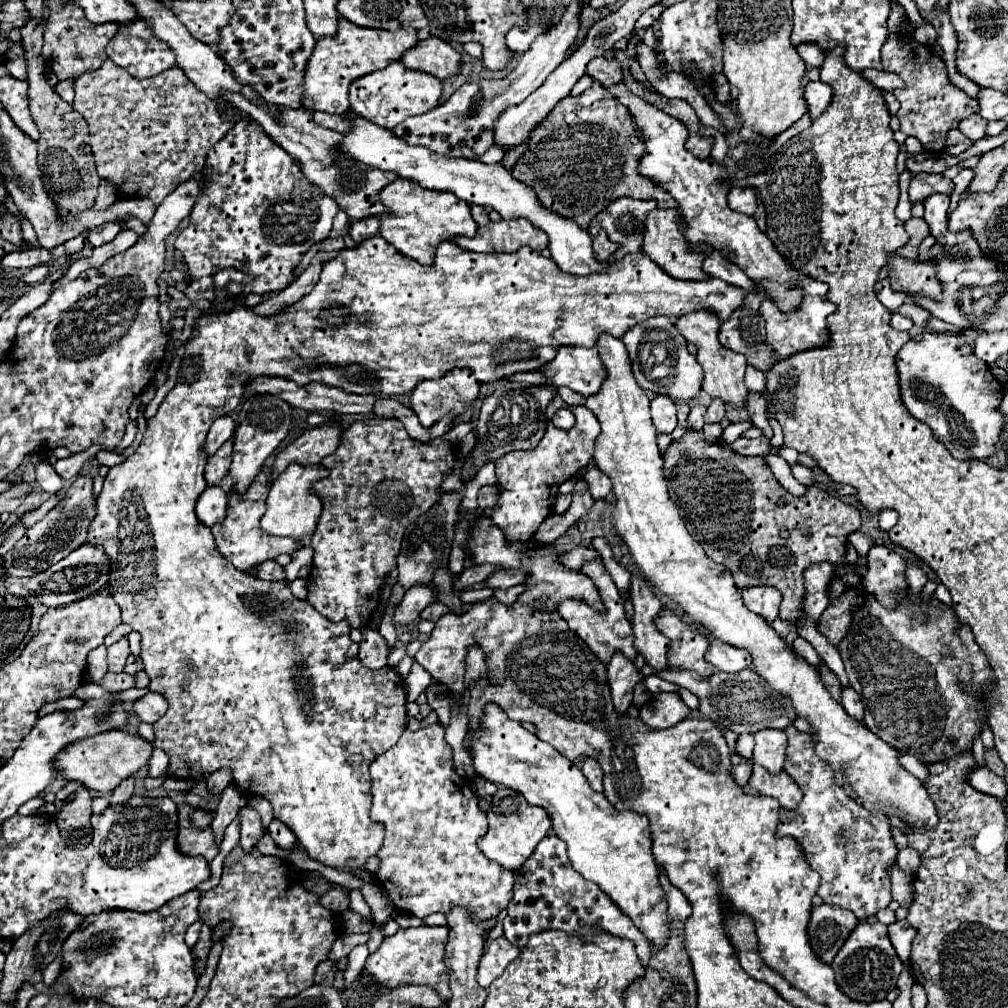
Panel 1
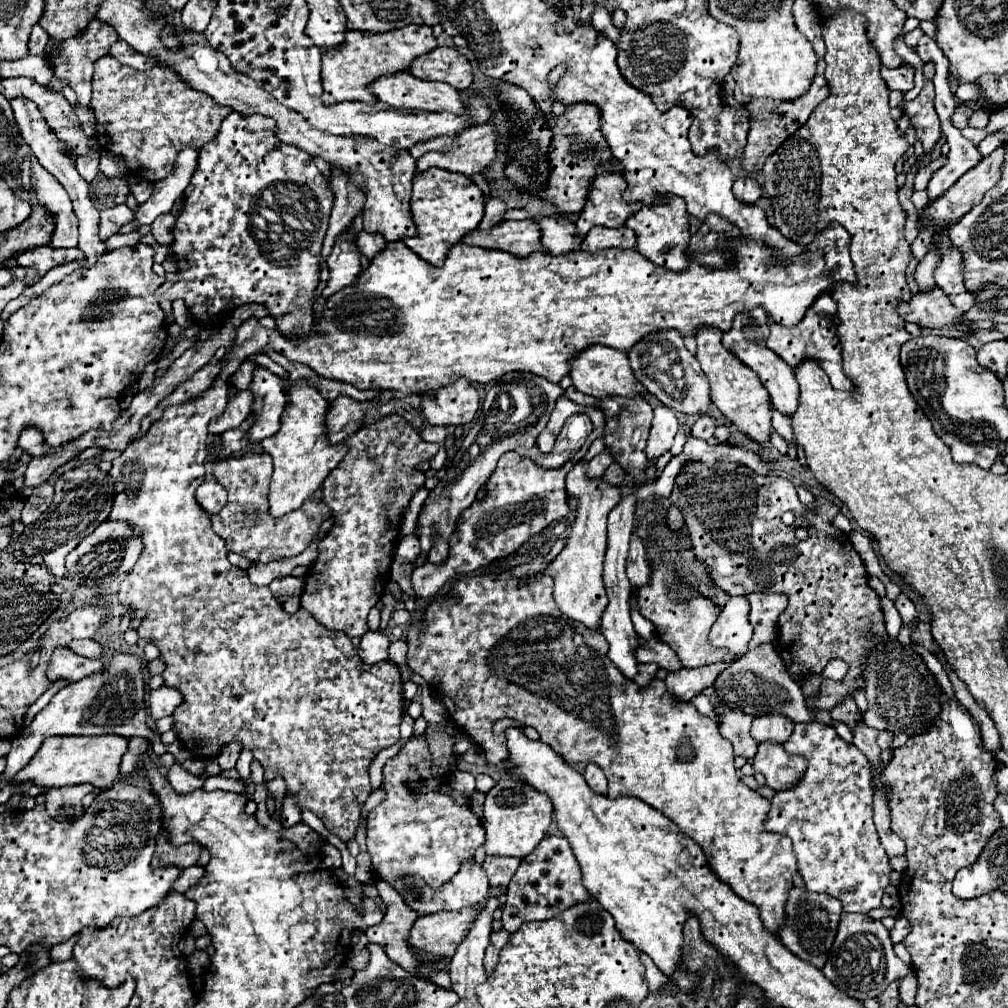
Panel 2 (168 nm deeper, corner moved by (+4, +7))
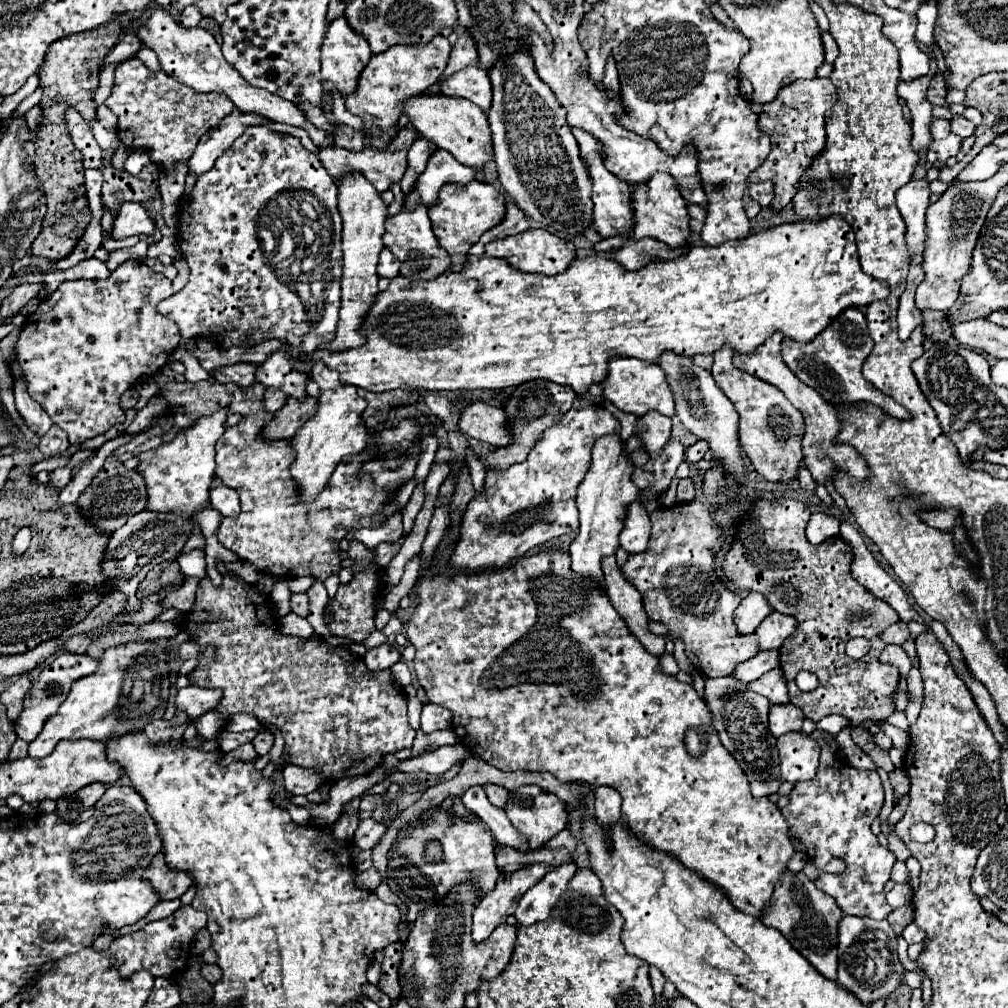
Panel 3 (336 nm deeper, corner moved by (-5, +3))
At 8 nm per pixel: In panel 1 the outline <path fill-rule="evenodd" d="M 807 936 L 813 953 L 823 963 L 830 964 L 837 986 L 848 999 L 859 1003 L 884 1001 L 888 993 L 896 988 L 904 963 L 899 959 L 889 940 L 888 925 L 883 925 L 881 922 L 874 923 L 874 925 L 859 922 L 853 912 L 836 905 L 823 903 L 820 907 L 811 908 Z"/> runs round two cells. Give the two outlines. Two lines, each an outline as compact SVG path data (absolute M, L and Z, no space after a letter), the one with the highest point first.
M823 903L820 907L812 907L807 936L813 953L823 963L830 964L833 962L833 958L837 955L838 951L841 950L841 947L843 947L847 937L849 937L858 924L859 921L853 912L849 912L847 909L839 906Z
M859 922L830 963L839 989L848 999L859 1003L886 1000L888 993L896 988L903 966L904 963L889 940L888 925L881 922L874 925Z

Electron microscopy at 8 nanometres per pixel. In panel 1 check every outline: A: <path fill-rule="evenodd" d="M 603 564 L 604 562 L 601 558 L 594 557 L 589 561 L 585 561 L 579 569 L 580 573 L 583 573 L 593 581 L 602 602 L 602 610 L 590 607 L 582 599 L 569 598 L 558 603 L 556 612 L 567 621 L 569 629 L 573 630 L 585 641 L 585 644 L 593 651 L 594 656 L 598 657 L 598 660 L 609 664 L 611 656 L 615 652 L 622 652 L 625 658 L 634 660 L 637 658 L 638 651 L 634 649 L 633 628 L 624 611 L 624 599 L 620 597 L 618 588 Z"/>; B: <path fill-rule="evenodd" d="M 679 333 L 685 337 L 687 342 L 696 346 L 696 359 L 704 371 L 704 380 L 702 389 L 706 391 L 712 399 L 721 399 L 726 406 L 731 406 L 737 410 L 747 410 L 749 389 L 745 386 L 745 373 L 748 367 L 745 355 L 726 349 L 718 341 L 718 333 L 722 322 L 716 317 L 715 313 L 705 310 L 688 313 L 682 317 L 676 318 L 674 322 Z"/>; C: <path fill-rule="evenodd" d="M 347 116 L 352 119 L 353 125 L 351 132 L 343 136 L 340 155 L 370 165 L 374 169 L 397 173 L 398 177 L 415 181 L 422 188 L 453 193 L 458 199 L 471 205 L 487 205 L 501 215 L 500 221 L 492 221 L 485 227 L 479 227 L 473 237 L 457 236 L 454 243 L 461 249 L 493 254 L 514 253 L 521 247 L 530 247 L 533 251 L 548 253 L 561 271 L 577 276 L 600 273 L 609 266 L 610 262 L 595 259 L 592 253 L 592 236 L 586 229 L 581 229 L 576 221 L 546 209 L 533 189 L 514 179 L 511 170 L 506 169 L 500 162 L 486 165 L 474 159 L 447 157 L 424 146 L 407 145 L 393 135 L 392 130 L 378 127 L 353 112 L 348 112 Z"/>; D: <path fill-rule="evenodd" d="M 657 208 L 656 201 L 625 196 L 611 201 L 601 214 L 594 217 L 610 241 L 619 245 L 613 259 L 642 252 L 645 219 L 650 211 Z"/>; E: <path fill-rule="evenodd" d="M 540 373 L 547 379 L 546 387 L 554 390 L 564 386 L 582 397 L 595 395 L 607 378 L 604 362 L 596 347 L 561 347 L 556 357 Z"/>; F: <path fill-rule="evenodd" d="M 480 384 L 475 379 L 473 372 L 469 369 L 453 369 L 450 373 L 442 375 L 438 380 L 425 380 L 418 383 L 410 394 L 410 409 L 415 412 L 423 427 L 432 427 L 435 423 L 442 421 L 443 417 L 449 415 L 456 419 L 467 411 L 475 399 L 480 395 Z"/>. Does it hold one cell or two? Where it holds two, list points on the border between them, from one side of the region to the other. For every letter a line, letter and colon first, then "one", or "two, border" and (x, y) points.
A: one
B: one
C: two, border (502, 219), (526, 218), (548, 238), (547, 252)
D: one
E: one
F: one

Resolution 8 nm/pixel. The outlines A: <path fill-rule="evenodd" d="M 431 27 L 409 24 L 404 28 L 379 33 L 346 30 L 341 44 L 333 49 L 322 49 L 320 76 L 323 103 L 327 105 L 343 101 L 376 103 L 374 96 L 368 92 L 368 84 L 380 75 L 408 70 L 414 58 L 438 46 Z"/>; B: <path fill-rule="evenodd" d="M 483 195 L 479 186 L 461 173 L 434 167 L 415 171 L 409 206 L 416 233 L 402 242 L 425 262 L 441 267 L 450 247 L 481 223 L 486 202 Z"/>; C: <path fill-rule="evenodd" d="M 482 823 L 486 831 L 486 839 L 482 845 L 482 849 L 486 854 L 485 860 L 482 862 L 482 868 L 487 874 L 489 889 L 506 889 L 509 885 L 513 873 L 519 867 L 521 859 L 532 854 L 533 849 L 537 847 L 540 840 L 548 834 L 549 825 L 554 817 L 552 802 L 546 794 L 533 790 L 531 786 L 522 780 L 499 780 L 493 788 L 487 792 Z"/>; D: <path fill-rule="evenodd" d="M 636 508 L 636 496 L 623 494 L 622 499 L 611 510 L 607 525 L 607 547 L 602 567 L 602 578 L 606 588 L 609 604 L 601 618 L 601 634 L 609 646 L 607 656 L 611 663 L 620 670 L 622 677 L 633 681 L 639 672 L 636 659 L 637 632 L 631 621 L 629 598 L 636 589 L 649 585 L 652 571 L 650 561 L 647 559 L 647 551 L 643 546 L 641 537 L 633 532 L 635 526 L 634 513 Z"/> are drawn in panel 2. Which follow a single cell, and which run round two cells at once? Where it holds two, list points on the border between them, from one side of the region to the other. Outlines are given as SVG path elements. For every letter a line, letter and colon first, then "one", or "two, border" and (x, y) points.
A: one
B: one
C: two, border (486, 856), (495, 854), (513, 856), (520, 859)
D: two, border (633, 532), (629, 539), (629, 548), (625, 559), (626, 578), (633, 591)

